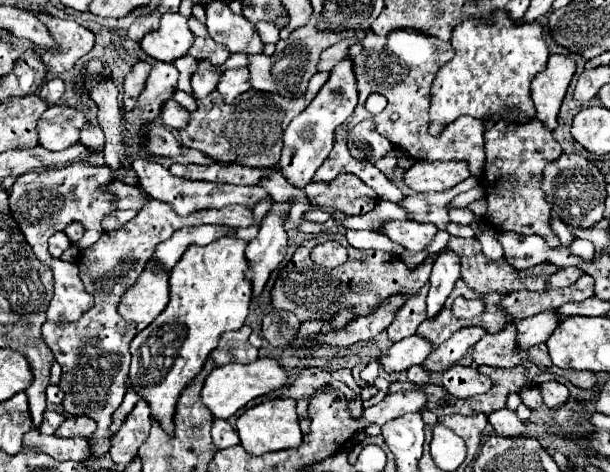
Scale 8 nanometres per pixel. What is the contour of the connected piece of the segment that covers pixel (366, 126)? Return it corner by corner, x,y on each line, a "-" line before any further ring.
364,120
350,130
348,148
356,160
370,162
370,164
376,164
382,156
394,150
394,146
376,132
376,126
372,120

